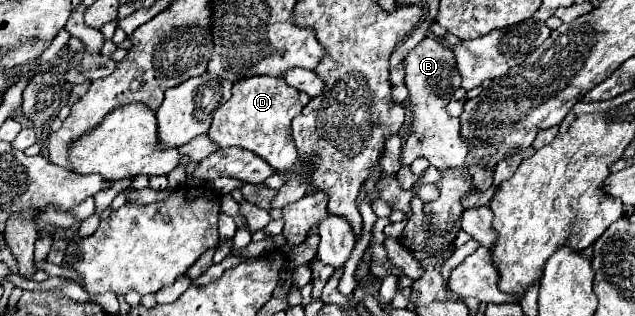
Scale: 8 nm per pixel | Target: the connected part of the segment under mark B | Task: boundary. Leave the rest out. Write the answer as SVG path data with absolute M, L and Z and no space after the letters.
M424 37L406 57L404 57L404 79L410 91L410 107L412 107L412 135L402 147L402 165L410 165L416 157L426 157L430 165L440 171L456 169L466 171L466 155L468 147L462 143L460 135L460 119L450 117L444 107L448 105L452 93L460 87L458 69L454 67L454 53L450 47L438 43L432 37Z

